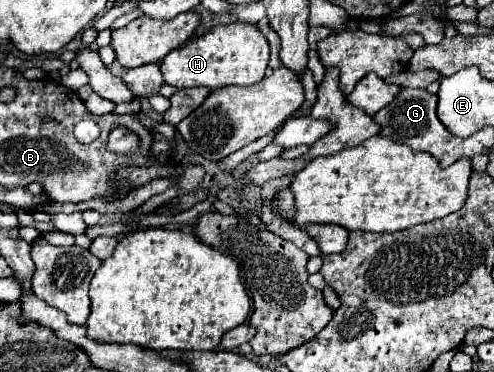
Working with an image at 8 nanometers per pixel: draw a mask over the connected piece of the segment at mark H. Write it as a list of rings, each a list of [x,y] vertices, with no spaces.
[[[234,22],[224,26],[214,26],[210,32],[198,40],[190,40],[182,48],[172,50],[162,60],[164,82],[174,88],[206,86],[210,90],[222,86],[252,86],[264,78],[270,58],[270,46],[262,32],[246,22]]]

